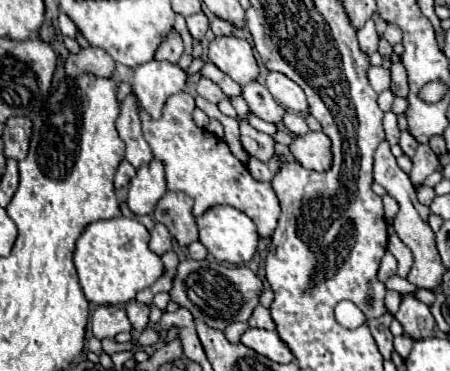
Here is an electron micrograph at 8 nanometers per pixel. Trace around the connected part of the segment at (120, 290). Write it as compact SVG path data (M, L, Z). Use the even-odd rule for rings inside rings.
M115 217L91 223L77 241L75 267L87 301L95 305L125 305L137 291L151 287L163 275L161 257L149 249L149 231L135 219Z

